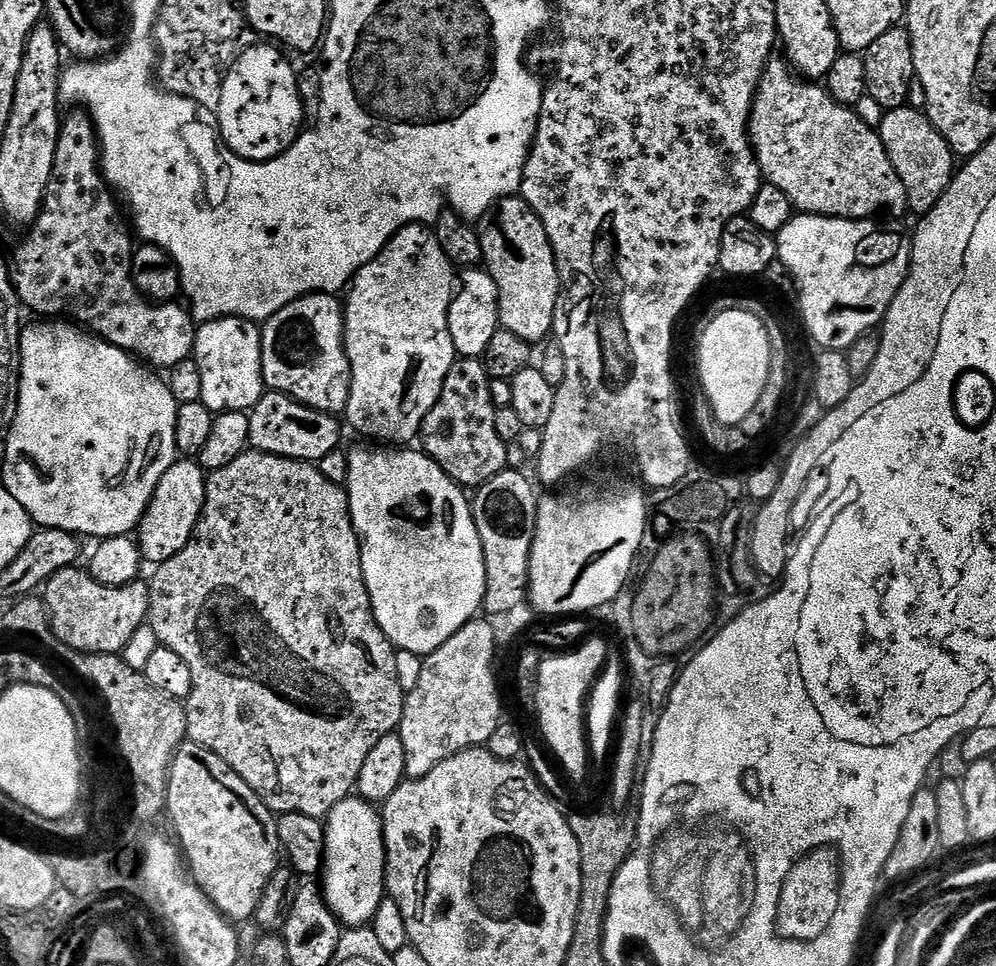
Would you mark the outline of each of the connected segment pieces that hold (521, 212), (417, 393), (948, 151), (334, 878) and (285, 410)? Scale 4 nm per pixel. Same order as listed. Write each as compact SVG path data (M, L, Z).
M519 195L507 196L493 204L491 210L478 221L480 245L484 255L482 264L494 278L498 286L498 302L500 303L500 328L516 335L531 346L539 340L552 336L552 323L556 317L556 308L560 304L560 275L556 269L554 250L550 246L550 238L546 234L546 226L534 214L534 210Z
M406 224L388 247L382 249L362 270L356 272L342 307L344 310L344 353L348 355L348 371L352 385L348 390L346 417L356 432L369 436L369 441L383 442L388 446L408 446L420 435L420 427L430 414L446 374L458 357L448 329L448 311L458 287L454 265L442 254L436 233L422 224Z
M912 107L887 109L878 131L882 138L882 146L886 146L886 154L898 178L902 178L902 186L906 186L908 210L922 217L930 210L934 210L938 198L946 194L954 175L954 153L946 138L938 134L927 115L919 107Z
M353 794L347 796L334 810L330 810L324 824L324 854L322 857L322 872L324 868L324 886L322 897L329 911L336 916L341 925L364 926L372 919L381 901L386 898L384 887L384 867L388 855L384 849L384 821L381 813L366 800Z
M265 391L260 401L250 410L248 439L258 452L269 452L291 460L319 462L326 454L337 451L340 444L340 424L330 412L319 412L299 404L283 392Z

